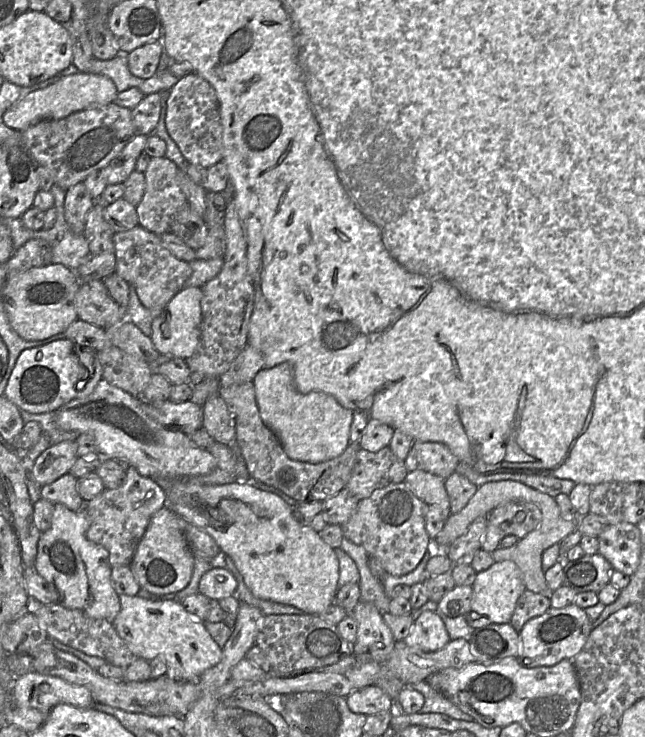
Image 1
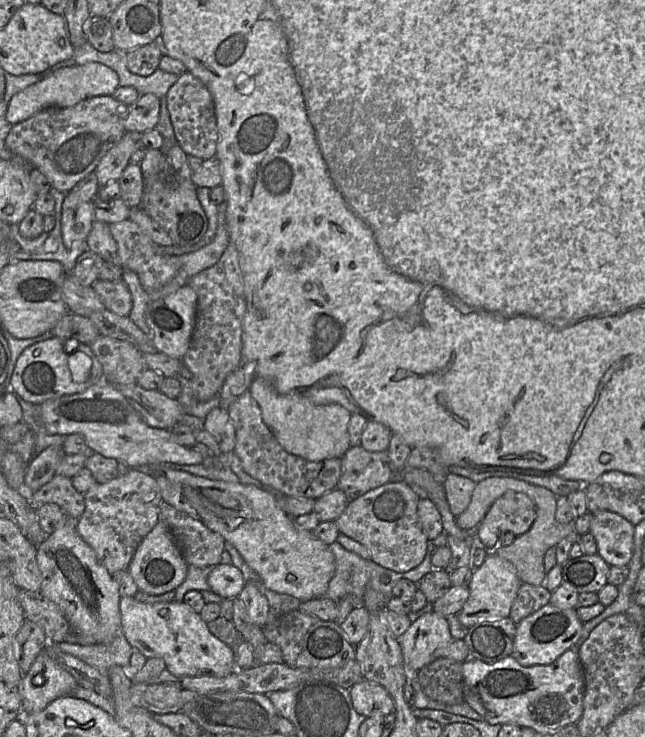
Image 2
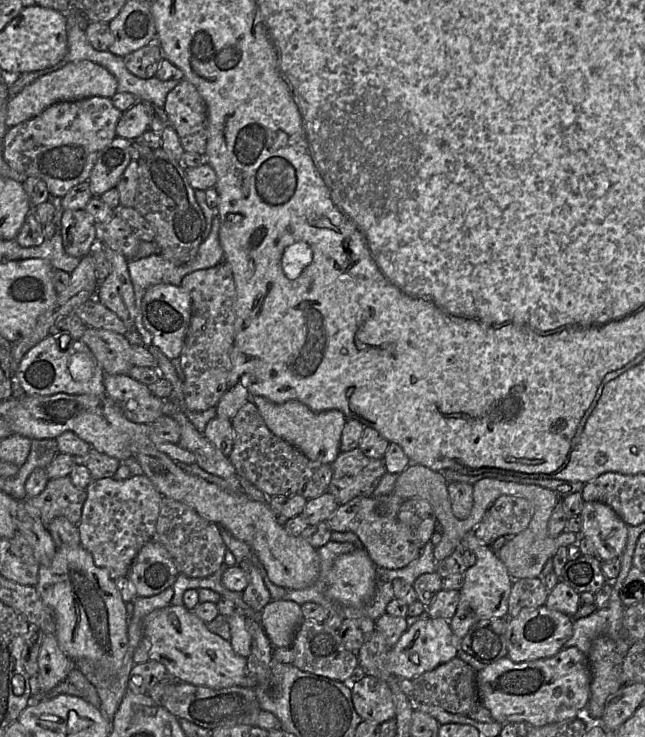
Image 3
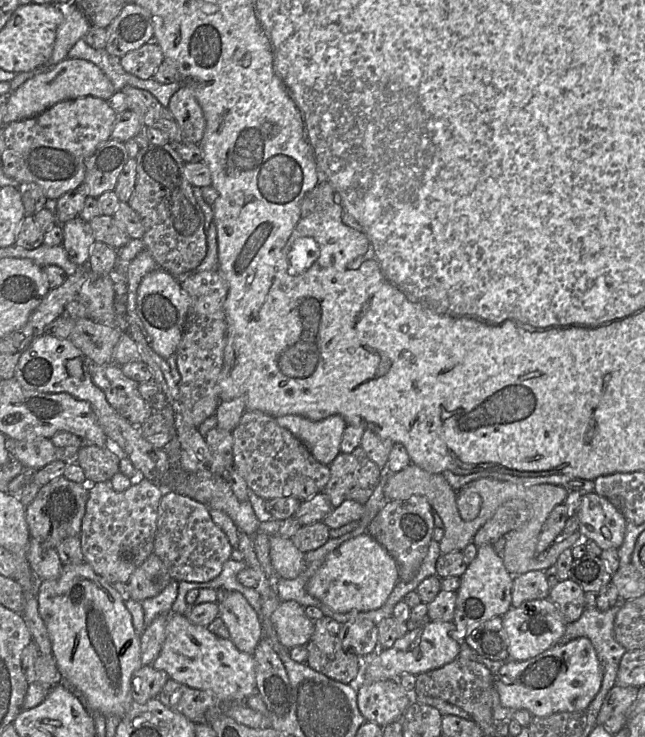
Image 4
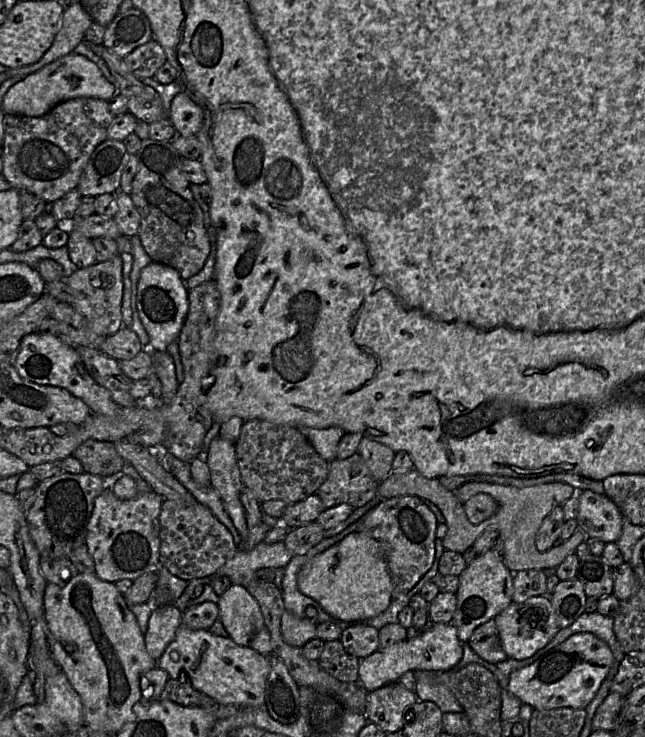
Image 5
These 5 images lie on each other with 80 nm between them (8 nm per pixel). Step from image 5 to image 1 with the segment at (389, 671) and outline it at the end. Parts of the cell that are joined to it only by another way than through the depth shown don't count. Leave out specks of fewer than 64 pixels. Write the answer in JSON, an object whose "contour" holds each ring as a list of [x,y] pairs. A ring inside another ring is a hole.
{"contour":[[[427,610],[414,616],[411,631],[403,641],[410,647],[433,652],[444,647],[450,637],[436,611]]]}

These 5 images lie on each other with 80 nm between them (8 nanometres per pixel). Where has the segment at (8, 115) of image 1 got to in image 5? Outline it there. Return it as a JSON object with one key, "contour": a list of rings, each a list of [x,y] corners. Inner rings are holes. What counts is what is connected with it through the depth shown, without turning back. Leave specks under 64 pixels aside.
{"contour":[[[74,52],[44,66],[12,86],[3,98],[5,114],[41,117],[56,105],[75,98],[98,98],[110,100],[117,88],[109,82],[98,66],[82,55]]]}

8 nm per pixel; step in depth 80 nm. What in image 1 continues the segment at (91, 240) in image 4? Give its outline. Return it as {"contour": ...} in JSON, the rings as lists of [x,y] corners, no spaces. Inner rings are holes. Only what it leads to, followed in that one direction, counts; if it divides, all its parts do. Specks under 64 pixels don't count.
{"contour":[[[79,182],[66,190],[64,215],[74,234],[84,235],[86,216],[96,200],[98,199],[91,197],[83,182]]]}

